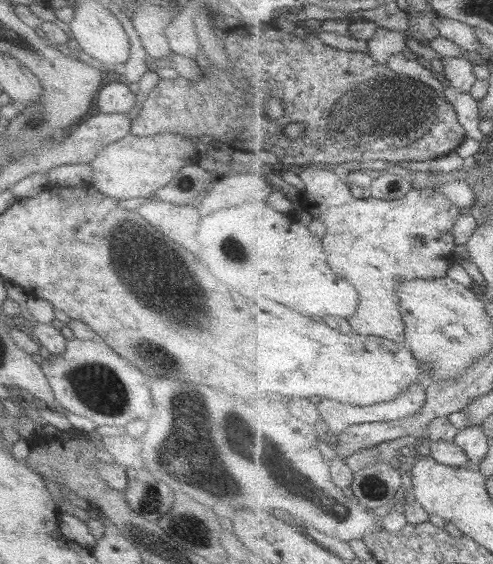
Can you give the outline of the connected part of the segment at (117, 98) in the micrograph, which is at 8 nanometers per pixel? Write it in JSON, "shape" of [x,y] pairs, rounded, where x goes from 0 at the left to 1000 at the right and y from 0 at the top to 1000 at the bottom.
{"shape":[[[237,140],[205,154],[197,167],[197,193],[205,202],[256,202],[274,188],[272,154]]]}

